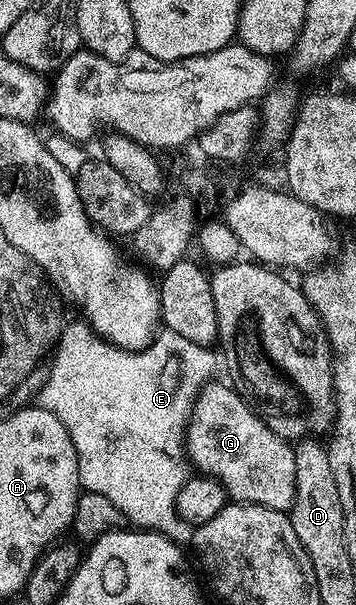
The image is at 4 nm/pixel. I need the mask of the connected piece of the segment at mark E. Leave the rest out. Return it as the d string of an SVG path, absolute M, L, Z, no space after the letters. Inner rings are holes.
M68 321L64 325L63 333L60 334L58 343L53 350L55 363L49 366L47 382L37 395L38 405L42 406L44 410L53 412L57 416L57 420L61 420L61 424L65 424L65 428L73 440L73 448L77 452L79 485L84 491L97 492L97 496L107 497L113 505L121 508L121 512L127 517L127 521L132 527L140 530L153 530L155 533L164 534L169 540L180 544L190 543L195 537L196 527L185 521L179 515L179 509L177 508L177 496L189 477L189 471L187 471L187 466L189 470L189 458L185 453L185 435L189 423L192 421L196 403L200 400L200 394L204 387L212 381L213 375L211 373L215 370L215 358L217 362L216 351L214 354L214 349L201 344L193 344L193 340L185 340L185 336L177 336L177 332L166 328L160 329L151 339L151 344L146 346L144 350L122 350L119 346L104 340L86 321L78 321Z

